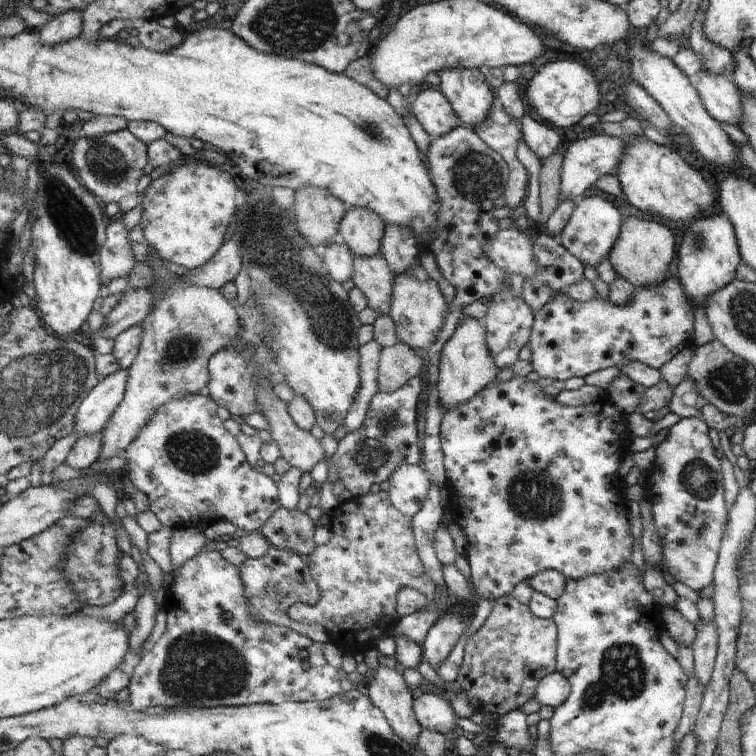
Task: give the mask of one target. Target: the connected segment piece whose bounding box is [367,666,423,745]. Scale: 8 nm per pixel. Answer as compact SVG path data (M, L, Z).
M380 666L369 677L367 686L370 700L384 713L392 730L409 745L417 745L423 729L413 711L414 698L401 670Z

